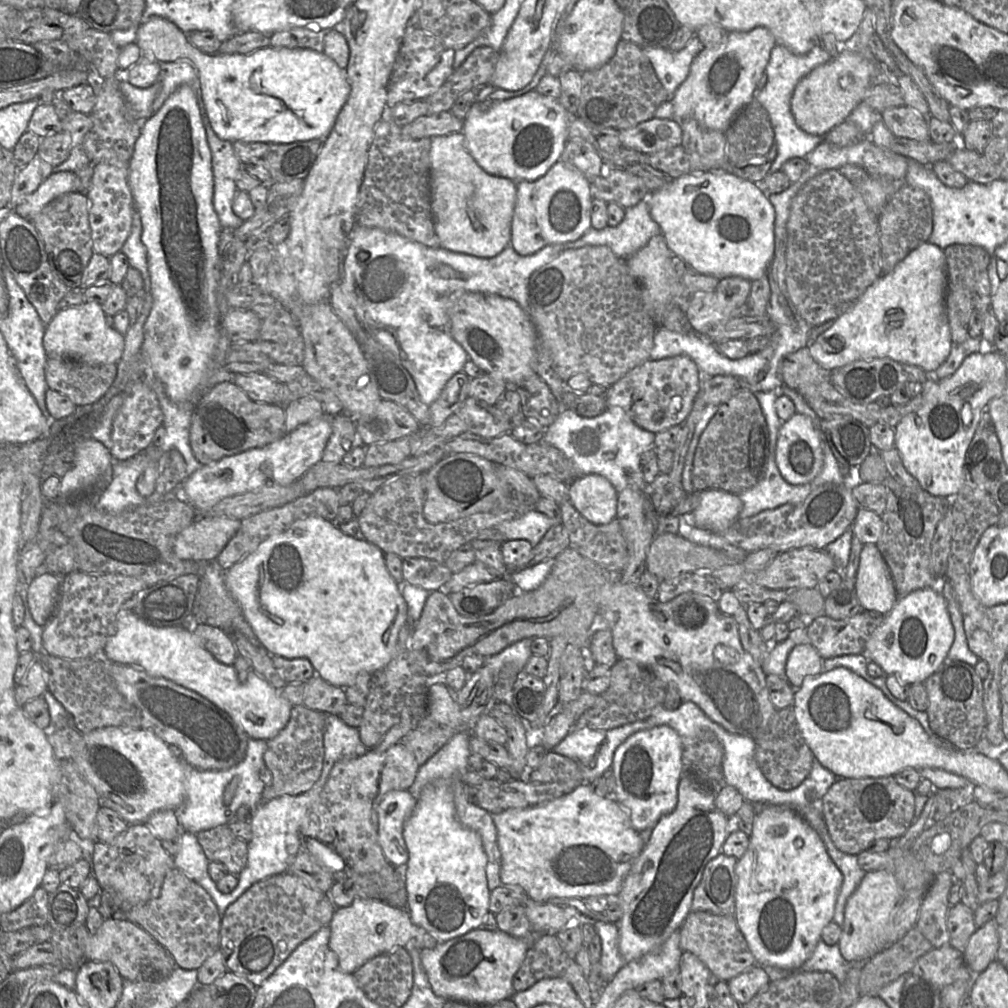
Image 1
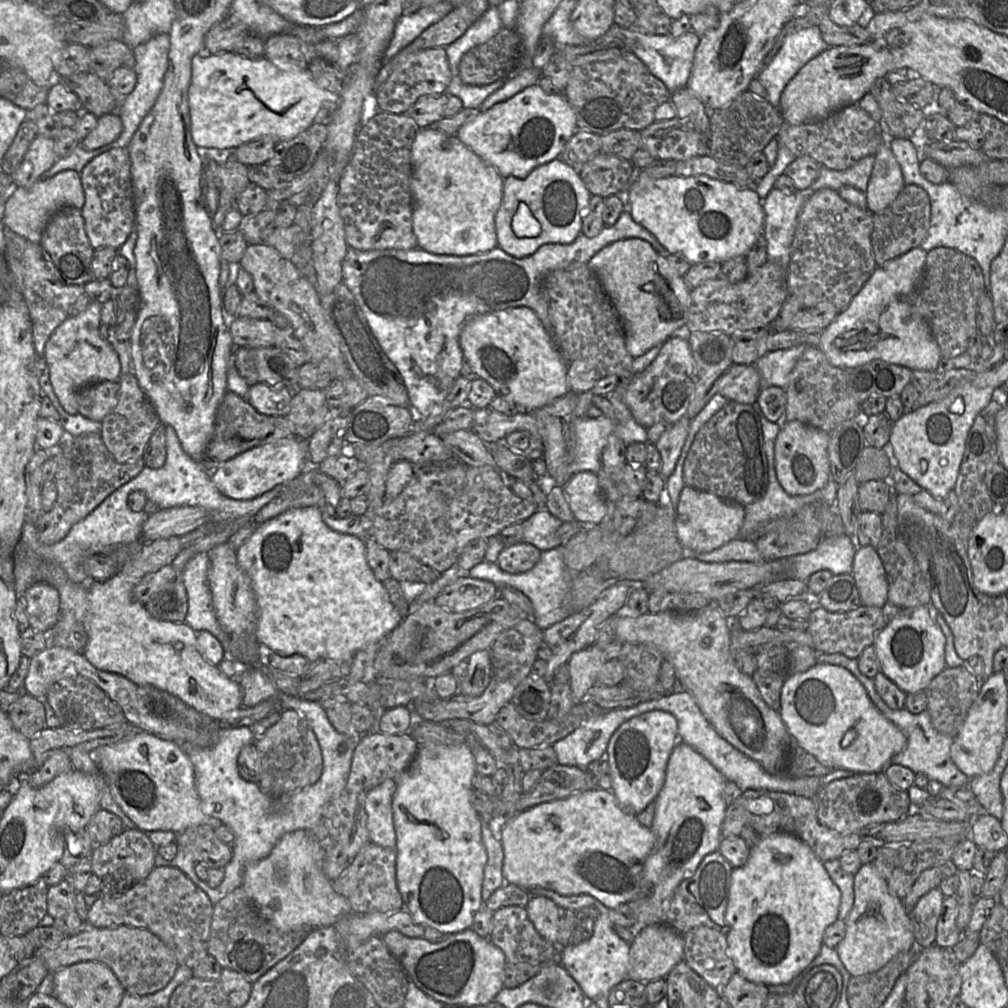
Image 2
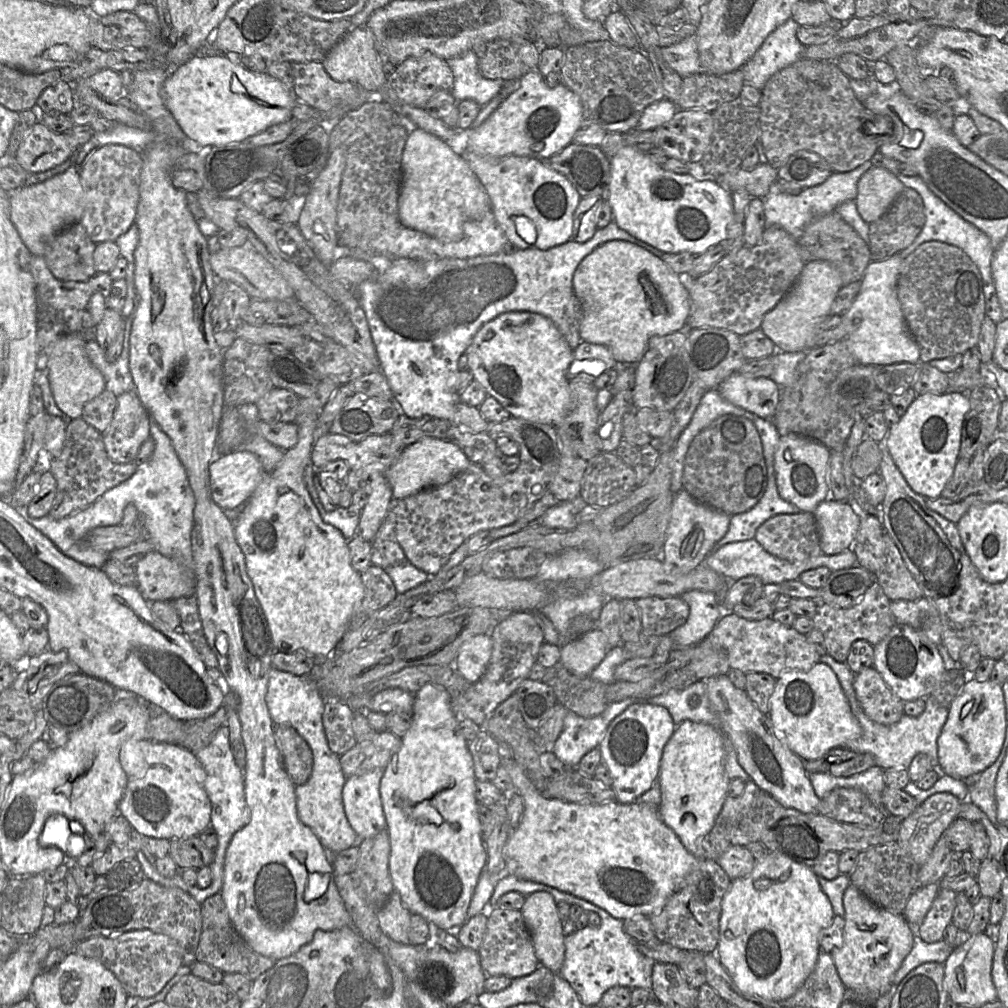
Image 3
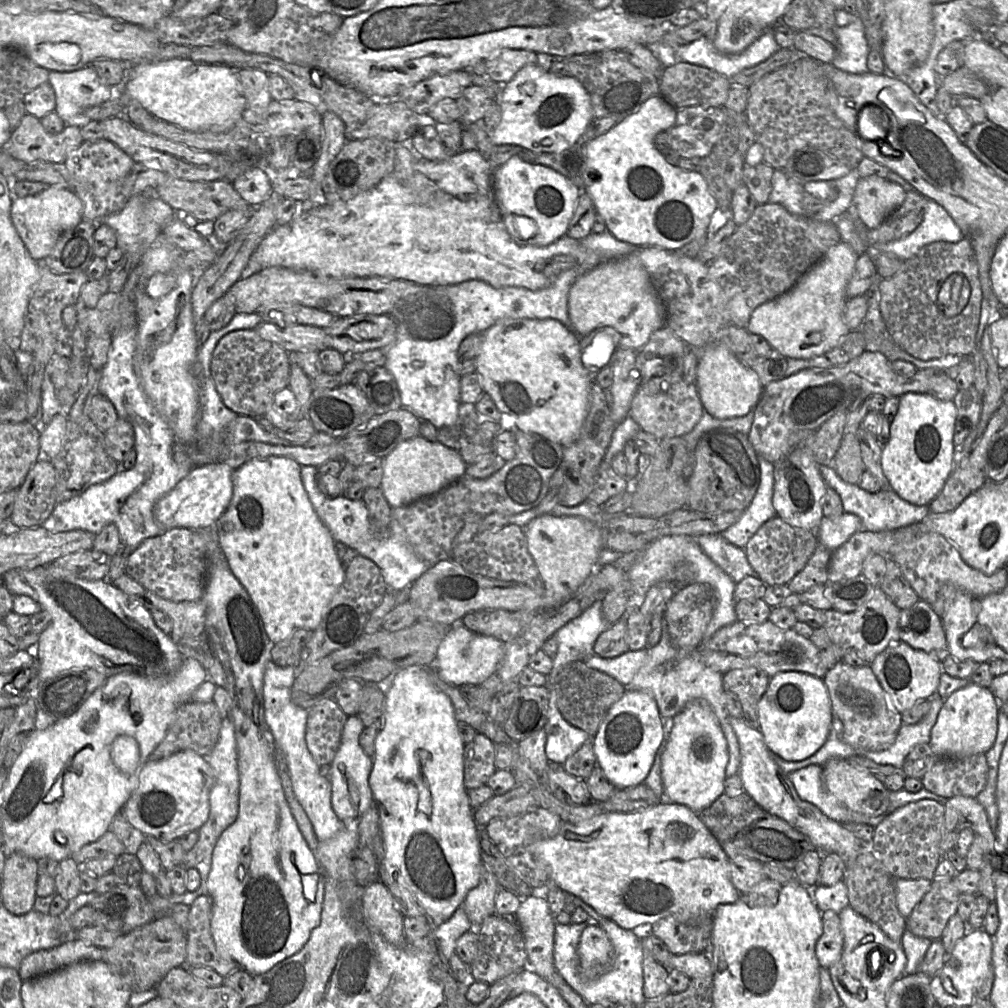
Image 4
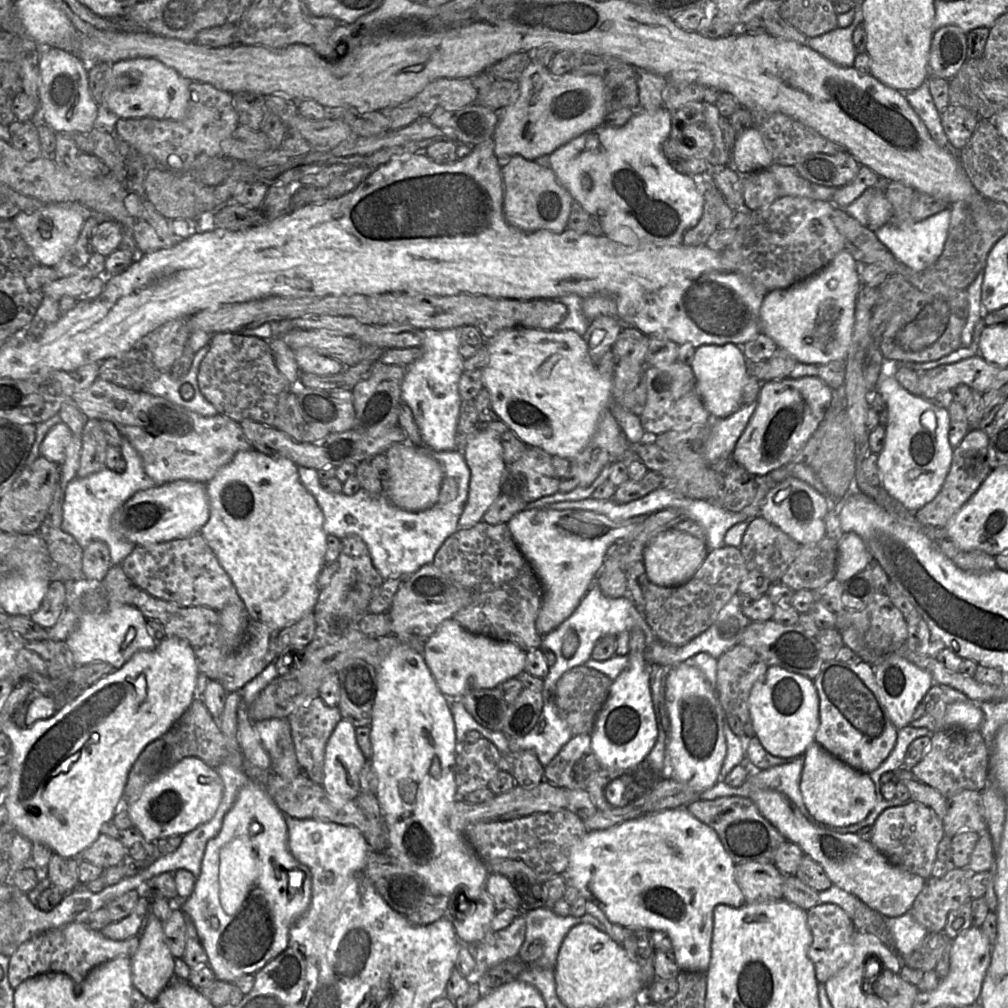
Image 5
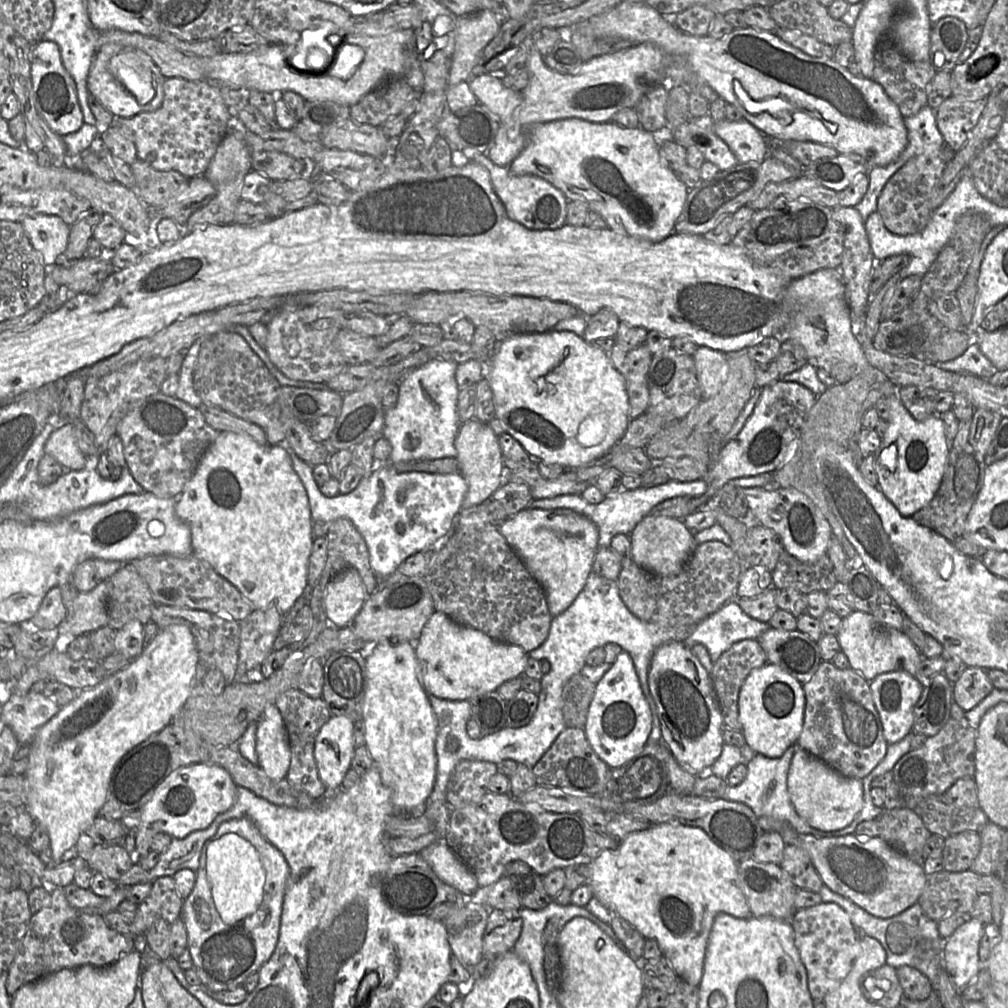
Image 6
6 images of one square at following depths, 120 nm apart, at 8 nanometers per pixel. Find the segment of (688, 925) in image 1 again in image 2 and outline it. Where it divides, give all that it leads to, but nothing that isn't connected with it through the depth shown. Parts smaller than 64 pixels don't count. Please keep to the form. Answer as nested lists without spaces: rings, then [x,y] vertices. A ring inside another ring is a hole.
[[[697,926],[684,934],[684,957],[687,965],[709,985],[720,989],[725,986],[737,971],[727,954],[727,934],[707,926]]]

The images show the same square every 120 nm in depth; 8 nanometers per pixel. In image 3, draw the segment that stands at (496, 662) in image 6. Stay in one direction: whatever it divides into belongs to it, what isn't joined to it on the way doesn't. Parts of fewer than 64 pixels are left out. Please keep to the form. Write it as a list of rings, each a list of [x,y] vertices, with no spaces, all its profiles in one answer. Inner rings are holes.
[[[480,634],[465,642],[459,649],[453,667],[470,683],[478,682],[486,672],[492,654],[489,634]]]

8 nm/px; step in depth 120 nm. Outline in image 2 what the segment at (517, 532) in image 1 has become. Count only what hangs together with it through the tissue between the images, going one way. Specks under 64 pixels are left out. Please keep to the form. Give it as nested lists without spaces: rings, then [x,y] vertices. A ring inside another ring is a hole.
[[[546,508],[537,511],[523,522],[521,542],[534,545],[541,552],[560,546],[557,529],[563,522],[553,516]]]

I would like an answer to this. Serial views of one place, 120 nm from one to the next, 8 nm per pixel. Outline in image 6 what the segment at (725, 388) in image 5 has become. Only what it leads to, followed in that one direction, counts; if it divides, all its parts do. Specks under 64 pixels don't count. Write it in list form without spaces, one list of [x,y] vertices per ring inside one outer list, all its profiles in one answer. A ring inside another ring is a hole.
[[[698,347],[693,355],[702,398],[716,395],[725,382],[729,370],[726,355],[709,347]]]

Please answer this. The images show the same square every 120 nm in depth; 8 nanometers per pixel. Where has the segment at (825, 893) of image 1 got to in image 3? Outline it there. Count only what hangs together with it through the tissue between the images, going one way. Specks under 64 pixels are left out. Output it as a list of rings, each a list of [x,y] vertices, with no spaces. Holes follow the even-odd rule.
[[[769,852],[765,858],[756,861],[749,875],[731,881],[721,903],[715,954],[741,992],[783,1001],[793,996],[813,972],[821,952],[819,934],[832,924],[834,917],[831,902],[814,870],[782,853]]]

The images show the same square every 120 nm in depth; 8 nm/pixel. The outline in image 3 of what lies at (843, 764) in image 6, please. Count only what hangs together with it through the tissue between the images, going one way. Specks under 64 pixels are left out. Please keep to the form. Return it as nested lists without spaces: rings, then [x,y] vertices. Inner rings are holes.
[[[869,667],[855,674],[853,688],[864,713],[872,721],[888,726],[897,723],[904,714],[904,702],[888,687],[875,668]]]

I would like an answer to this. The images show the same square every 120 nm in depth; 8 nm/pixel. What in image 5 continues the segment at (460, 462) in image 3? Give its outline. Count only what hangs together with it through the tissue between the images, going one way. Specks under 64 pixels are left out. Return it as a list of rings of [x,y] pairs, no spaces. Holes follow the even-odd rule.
[[[408,441],[392,445],[385,455],[388,476],[384,483],[384,494],[393,505],[407,511],[418,512],[429,509],[437,503],[443,480],[443,470],[437,460],[420,452]]]

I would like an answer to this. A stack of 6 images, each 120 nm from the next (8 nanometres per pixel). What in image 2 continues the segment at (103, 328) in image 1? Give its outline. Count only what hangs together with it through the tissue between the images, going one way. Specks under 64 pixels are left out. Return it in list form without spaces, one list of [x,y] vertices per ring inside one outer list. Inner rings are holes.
[[[92,301],[82,313],[69,316],[48,339],[44,358],[49,367],[50,381],[62,408],[69,414],[78,413],[77,393],[88,384],[119,381],[121,364],[112,344],[100,331],[102,304]]]

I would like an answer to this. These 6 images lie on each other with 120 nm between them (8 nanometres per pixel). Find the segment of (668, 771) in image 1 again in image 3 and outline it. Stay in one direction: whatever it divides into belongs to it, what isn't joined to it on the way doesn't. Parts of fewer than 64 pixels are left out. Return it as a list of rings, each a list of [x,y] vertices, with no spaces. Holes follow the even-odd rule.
[[[649,703],[628,706],[609,724],[599,749],[602,762],[609,770],[612,779],[611,789],[618,802],[636,802],[657,782],[662,753],[675,727],[673,718],[665,707]]]

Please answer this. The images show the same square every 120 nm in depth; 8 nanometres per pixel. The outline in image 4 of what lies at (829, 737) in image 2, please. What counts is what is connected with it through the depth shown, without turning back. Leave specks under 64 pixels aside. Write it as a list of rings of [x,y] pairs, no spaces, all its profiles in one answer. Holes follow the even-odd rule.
[[[797,671],[775,674],[758,703],[758,719],[769,751],[786,761],[809,758],[826,742],[832,725],[831,700],[823,679]]]

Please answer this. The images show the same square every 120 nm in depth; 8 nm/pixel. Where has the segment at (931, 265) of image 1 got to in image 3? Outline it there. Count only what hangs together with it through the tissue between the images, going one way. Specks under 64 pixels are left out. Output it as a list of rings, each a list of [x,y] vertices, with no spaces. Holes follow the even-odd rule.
[[[897,253],[882,261],[871,261],[861,279],[859,293],[849,309],[841,314],[852,324],[852,332],[844,340],[857,363],[922,363],[919,346],[907,327],[897,296],[897,280],[903,260]]]

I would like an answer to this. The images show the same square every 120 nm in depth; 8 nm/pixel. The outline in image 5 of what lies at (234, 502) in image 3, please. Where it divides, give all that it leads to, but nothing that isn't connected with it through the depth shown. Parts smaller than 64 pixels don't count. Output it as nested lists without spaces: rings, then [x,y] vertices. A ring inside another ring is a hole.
[[[177,480],[135,493],[112,516],[112,527],[135,545],[150,545],[183,539],[200,530],[210,516],[206,483]]]

